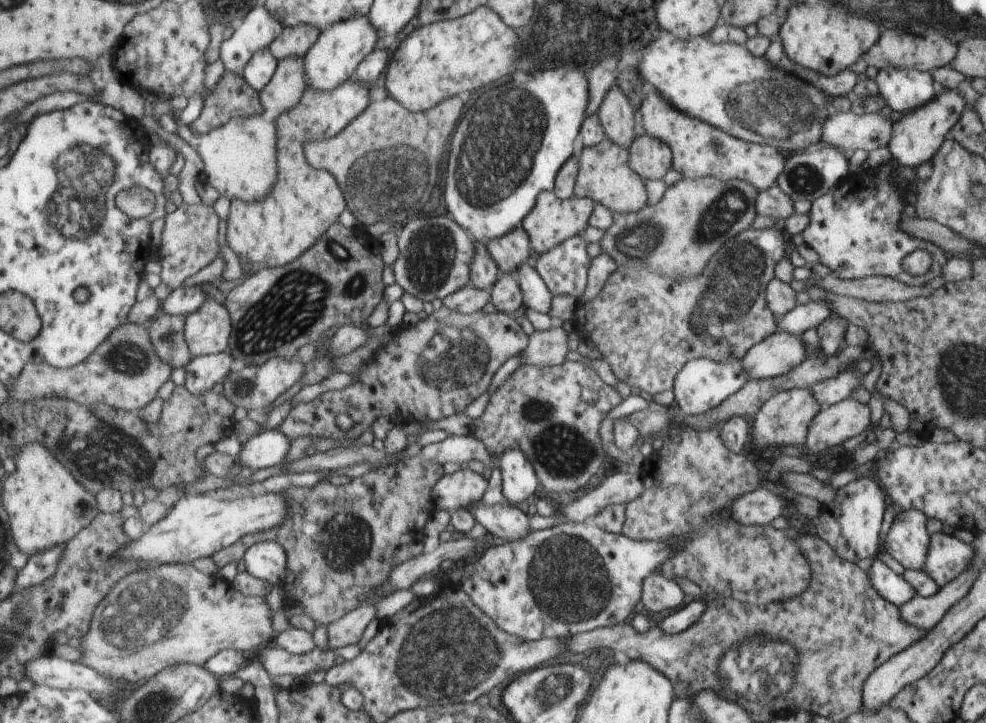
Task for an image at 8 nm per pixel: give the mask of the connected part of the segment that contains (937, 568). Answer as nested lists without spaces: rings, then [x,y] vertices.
[[[941,531],[931,536],[931,548],[924,571],[938,587],[951,584],[954,578],[964,573],[968,562],[970,548],[964,542],[952,542],[952,536]]]

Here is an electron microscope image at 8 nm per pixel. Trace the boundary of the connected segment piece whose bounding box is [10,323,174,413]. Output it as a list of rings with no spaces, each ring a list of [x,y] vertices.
[[[129,323],[120,326],[87,362],[72,369],[32,362],[10,386],[12,397],[23,403],[44,398],[60,398],[71,399],[92,408],[96,402],[106,402],[116,410],[125,409],[136,413],[159,397],[162,386],[172,381],[172,372],[174,368],[164,362],[156,352],[148,325]]]

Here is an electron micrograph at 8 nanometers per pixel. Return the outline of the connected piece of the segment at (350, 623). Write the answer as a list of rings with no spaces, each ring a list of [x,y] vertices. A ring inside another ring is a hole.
[[[367,602],[348,612],[340,622],[334,622],[329,627],[330,646],[338,649],[358,643],[376,616],[377,606]]]

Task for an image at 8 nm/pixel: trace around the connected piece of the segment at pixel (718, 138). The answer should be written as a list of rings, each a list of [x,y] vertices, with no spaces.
[[[647,88],[644,92],[641,110],[646,134],[658,138],[671,148],[675,155],[675,171],[685,178],[718,178],[720,182],[742,180],[756,186],[756,190],[769,190],[776,178],[786,169],[782,152],[776,148],[750,144],[738,140],[722,130],[702,122],[698,118],[672,108],[658,92]]]

